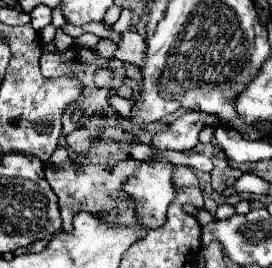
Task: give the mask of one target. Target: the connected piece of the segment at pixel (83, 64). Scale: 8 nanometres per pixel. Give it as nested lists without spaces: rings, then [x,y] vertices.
[[[71,47],[63,53],[43,51],[43,57],[41,57],[41,73],[45,79],[71,75],[71,77],[77,77],[77,81],[81,81],[83,93],[81,93],[81,99],[77,99],[77,107],[107,105],[107,99],[99,99],[99,87],[93,81],[93,73],[101,67],[109,67],[115,75],[123,73],[123,65],[119,61],[101,59],[97,53],[83,47]]]

